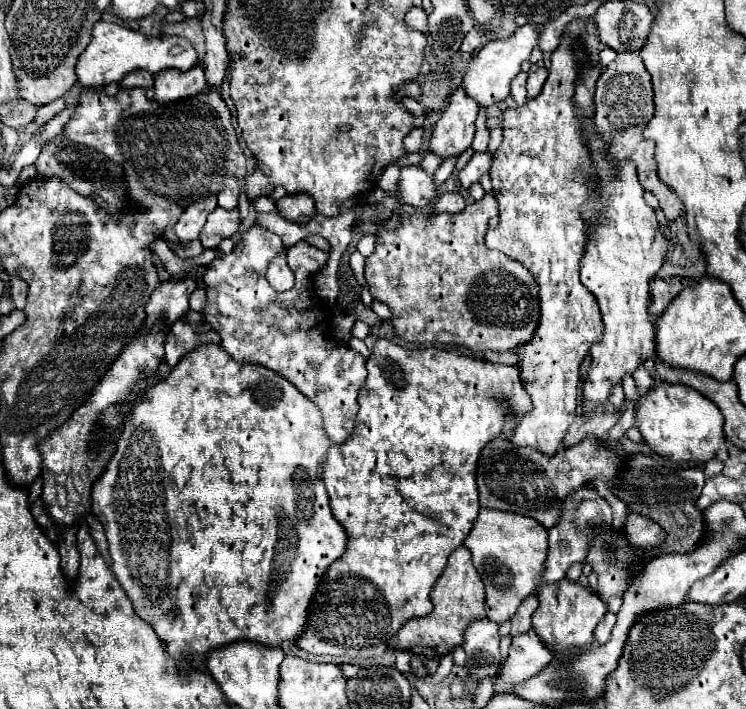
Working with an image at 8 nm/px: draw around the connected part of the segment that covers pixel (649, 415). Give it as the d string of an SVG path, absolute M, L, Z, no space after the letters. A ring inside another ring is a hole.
M661 381L653 385L639 401L635 413L637 429L645 443L661 457L671 461L705 463L709 459L727 461L727 439L723 433L723 415L715 403L687 385L671 385Z

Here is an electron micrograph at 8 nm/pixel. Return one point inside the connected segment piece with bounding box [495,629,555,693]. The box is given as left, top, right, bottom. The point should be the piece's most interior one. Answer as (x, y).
(528, 655)

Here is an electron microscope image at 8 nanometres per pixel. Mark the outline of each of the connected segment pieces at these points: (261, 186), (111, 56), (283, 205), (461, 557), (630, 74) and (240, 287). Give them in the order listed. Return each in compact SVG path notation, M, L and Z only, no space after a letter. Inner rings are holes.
M255 165L255 171L251 175L245 175L245 189L249 199L257 199L261 195L271 195L273 185L269 183L269 177L263 173L261 165Z
M99 21L93 29L93 39L85 53L77 61L77 77L83 87L101 87L103 83L113 83L123 79L129 71L145 69L149 73L159 73L163 69L189 71L197 65L197 53L185 37L147 37L141 31L127 29L117 23Z
M309 193L289 195L277 201L277 209L287 221L295 221L299 215L311 215L315 211L315 201Z
M461 545L457 547L443 571L443 575L437 579L433 591L431 591L431 603L433 603L433 613L427 617L411 619L403 625L403 629L389 641L389 647L395 649L407 649L415 655L423 657L443 657L451 653L453 647L459 647L463 641L463 629L475 621L485 617L485 589L479 573L471 565L471 553Z
M633 51L619 53L617 59L603 69L603 73L597 81L595 105L597 105L597 115L595 115L597 127L599 127L601 135L609 141L609 157L615 163L632 160L636 165L637 177L639 177L639 183L643 185L643 189L651 191L657 197L659 205L665 211L665 217L669 221L677 219L683 211L683 203L677 197L677 193L659 179L654 157L655 143L645 139L642 134L644 127L653 117L653 87L651 87L651 77L649 77L639 53L633 53Z
M251 227L241 235L241 241L233 249L233 253L225 255L223 259L215 259L205 275L203 281L207 285L207 301L205 307L201 309L203 317L207 323L213 325L213 329L221 335L221 347L235 357L235 361L247 361L247 363L259 363L267 369L273 369L287 381L291 381L309 401L313 401L319 411L323 413L325 421L325 433L333 443L343 443L353 431L355 425L355 415L357 415L357 393L359 387L363 385L367 377L365 369L365 359L361 353L353 351L349 345L339 345L331 337L331 311L327 305L317 297L315 287L313 287L313 275L327 263L327 253L307 245L305 241L299 241L297 245L287 249L287 263L295 273L295 287L279 293L275 291L267 279L265 271L269 261L283 251L281 239L263 229L263 227Z

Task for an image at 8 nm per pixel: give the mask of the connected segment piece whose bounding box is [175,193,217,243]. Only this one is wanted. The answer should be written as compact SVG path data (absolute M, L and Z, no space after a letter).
M211 193L207 199L201 199L201 201L197 201L197 203L191 203L191 205L183 211L181 219L179 219L177 225L175 225L175 235L179 237L179 241L181 241L181 243L189 243L191 239L197 239L199 233L201 233L201 229L203 229L203 225L205 225L207 215L209 215L215 207L217 207L217 197L215 197L215 193Z

